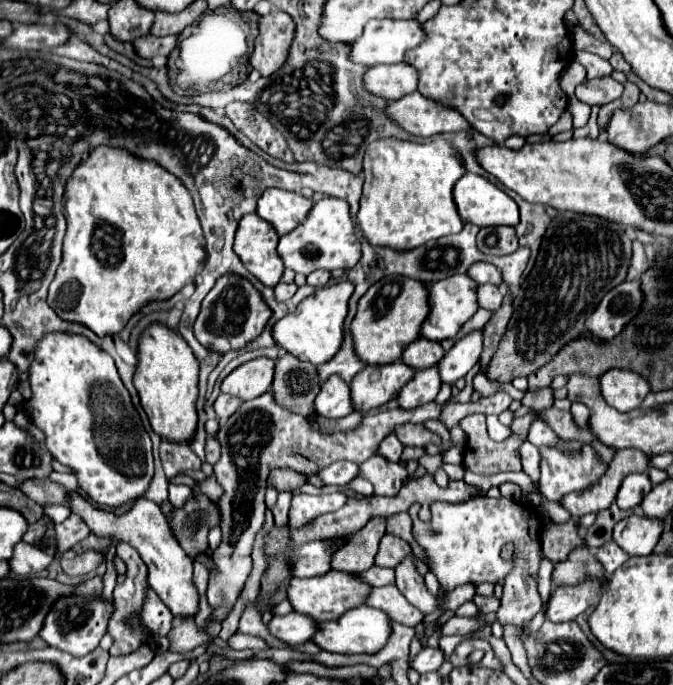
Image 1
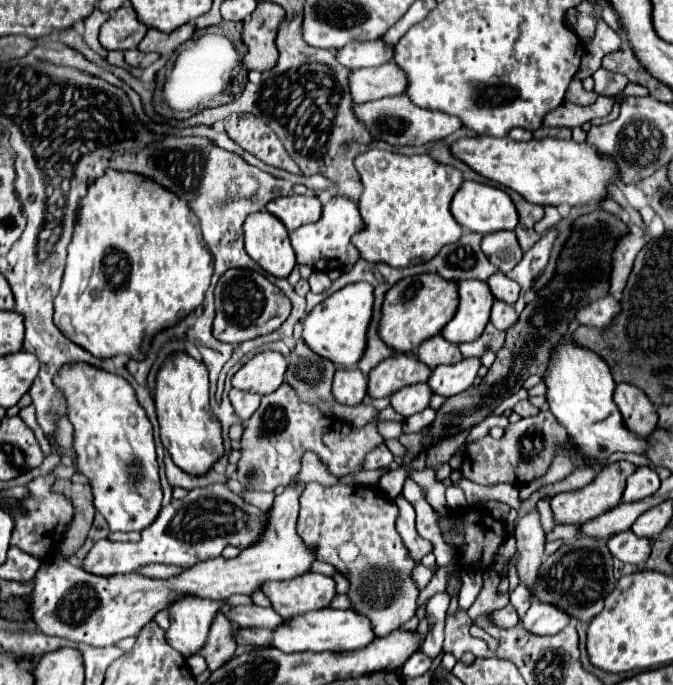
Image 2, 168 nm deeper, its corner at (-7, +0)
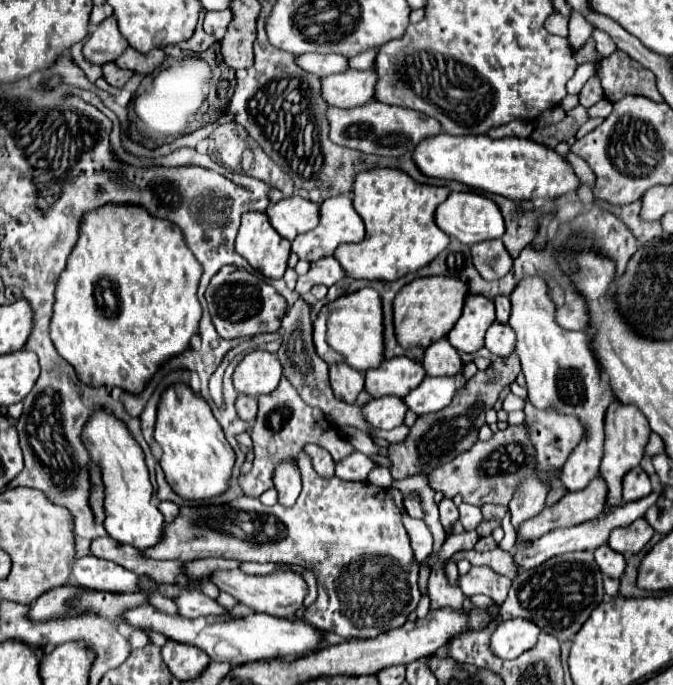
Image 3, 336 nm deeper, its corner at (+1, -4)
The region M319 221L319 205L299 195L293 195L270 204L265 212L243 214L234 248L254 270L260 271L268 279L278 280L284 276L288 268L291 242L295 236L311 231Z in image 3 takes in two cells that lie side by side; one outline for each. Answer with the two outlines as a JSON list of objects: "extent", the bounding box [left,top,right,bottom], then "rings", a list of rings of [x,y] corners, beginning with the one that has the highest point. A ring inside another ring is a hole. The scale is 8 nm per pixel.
[{"extent":[265,195,319,242],"rings":[[[299,195],[272,203],[265,211],[275,231],[292,242],[296,235],[311,231],[319,223],[319,205]]]},{"extent":[234,212,291,279],"rings":[[[265,212],[243,214],[234,248],[268,279],[281,279],[288,268],[291,242],[275,231]]]}]

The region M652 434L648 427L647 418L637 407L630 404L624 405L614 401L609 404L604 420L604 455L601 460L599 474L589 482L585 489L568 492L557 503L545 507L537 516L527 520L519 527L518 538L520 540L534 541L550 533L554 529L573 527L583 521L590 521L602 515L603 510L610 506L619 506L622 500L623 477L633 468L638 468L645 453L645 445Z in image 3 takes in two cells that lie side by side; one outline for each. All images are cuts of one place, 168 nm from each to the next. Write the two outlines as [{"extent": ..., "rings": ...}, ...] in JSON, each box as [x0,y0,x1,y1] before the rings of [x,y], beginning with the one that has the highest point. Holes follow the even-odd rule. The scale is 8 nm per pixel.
[{"extent":[599,401,652,506],"rings":[[[614,401],[609,404],[604,420],[604,455],[601,460],[599,474],[605,478],[608,487],[606,506],[619,506],[622,500],[623,477],[633,468],[638,468],[645,453],[645,445],[652,434],[648,427],[647,418],[637,407],[630,404],[624,405]]]},{"extent":[519,477,608,541],"rings":[[[595,477],[585,489],[568,492],[557,503],[545,507],[537,516],[519,527],[520,540],[534,541],[554,529],[573,527],[602,515],[608,497],[605,478]]]}]

